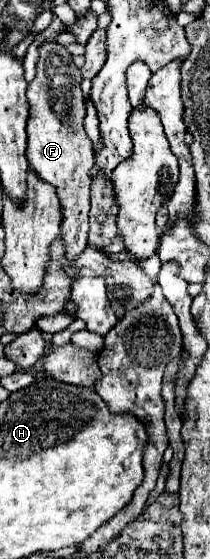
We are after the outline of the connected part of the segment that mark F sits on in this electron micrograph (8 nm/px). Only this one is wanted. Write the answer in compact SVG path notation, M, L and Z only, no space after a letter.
M47 38L39 44L39 62L37 76L27 88L29 98L29 146L27 160L33 172L39 178L57 188L63 222L61 236L65 240L67 258L75 258L87 246L89 232L89 190L91 190L91 166L95 166L95 154L91 140L83 130L85 118L85 96L81 92L81 72L73 64L73 56L63 44L57 44L57 38Z

